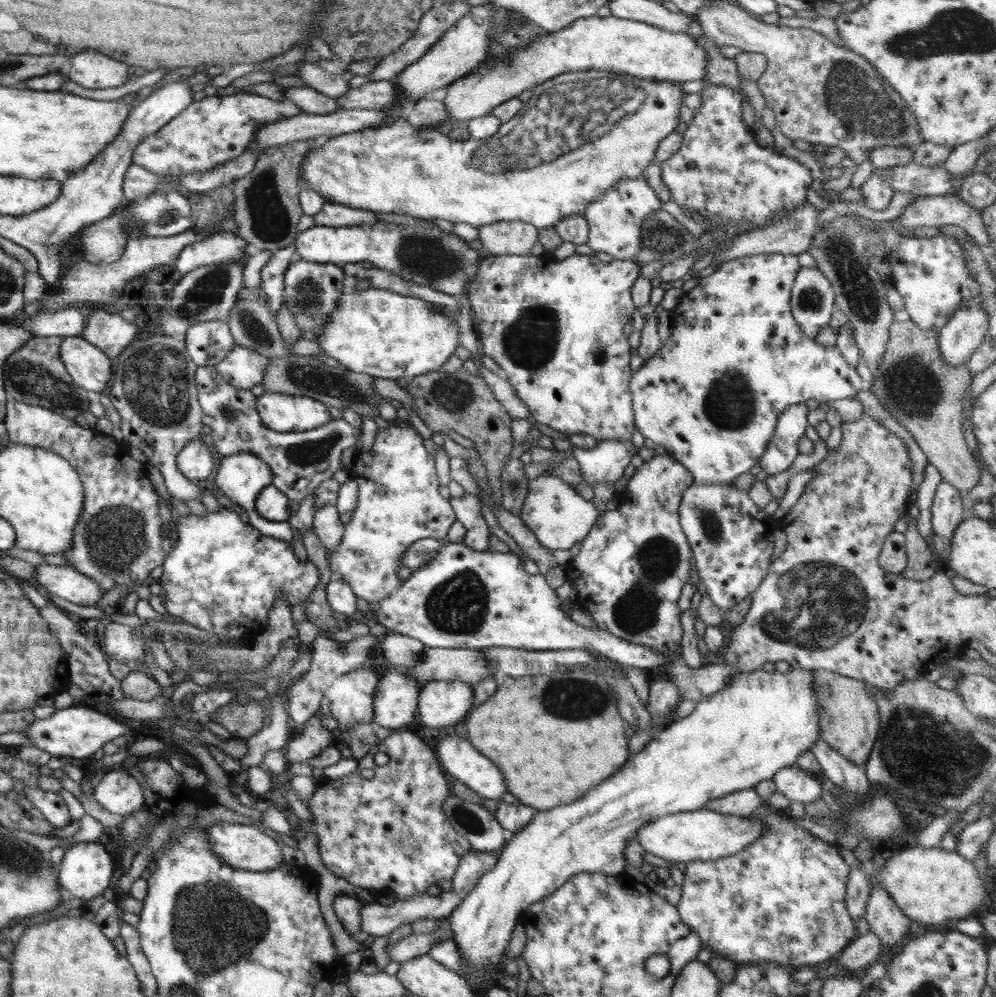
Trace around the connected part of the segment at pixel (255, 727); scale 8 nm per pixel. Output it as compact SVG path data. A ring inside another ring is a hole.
M253 700L246 703L227 703L209 716L210 722L226 728L233 738L246 739L265 727L264 708Z

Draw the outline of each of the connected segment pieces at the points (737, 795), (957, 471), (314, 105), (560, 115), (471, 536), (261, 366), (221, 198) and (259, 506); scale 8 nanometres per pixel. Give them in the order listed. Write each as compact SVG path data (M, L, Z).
M750 788L709 800L704 808L724 815L748 817L764 800L764 797L758 796L758 793L753 788Z
M899 317L889 328L889 340L881 362L873 370L872 384L867 384L869 390L883 406L888 406L889 415L897 420L918 443L927 456L929 465L936 466L944 481L958 488L963 496L977 486L980 475L979 463L974 459L971 450L966 445L962 431L962 398L966 389L971 386L971 372L967 363L958 367L946 364L940 358L938 350L938 331L920 328L910 318Z
M286 87L283 96L299 106L304 113L326 114L342 109L334 98L310 87Z
M610 71L606 77L596 78L592 81L577 80L576 72L563 72L554 76L546 83L536 86L532 90L534 100L531 103L524 102L515 118L503 122L501 128L492 136L481 143L478 139L457 141L450 139L441 129L418 129L412 126L406 119L398 119L388 126L368 127L356 132L348 132L338 136L332 136L316 150L309 150L303 159L300 175L306 179L308 189L319 192L326 202L342 204L354 209L368 210L372 212L395 213L409 215L422 219L443 219L446 221L464 222L470 226L488 226L500 222L521 221L530 223L535 228L554 227L560 220L571 215L583 215L588 205L600 199L600 197L619 180L634 180L642 176L642 172L650 162L654 161L658 145L672 134L680 122L680 105L683 103L683 93L680 85L668 81L656 81L641 79L630 75L618 74Z
M470 493L449 499L458 522L466 528L463 542L473 551L485 553L488 549L488 541L491 536L488 525L482 515L481 501Z
M236 345L215 365L216 372L233 387L251 389L263 381L269 359L256 351Z
M220 185L206 192L191 192L187 198L190 204L190 220L197 230L208 230L210 237L218 233L238 235L234 221L235 194L231 186Z
M273 485L265 487L255 502L255 509L262 518L276 521L278 524L290 518L292 508L292 501Z

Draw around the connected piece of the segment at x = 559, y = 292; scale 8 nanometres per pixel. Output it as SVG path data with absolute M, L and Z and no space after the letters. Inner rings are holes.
M574 254L562 261L546 264L544 268L528 268L528 255L489 255L480 262L478 273L474 281L468 285L467 297L471 304L471 315L474 316L473 324L478 341L483 347L484 356L492 357L508 375L507 381L514 388L516 396L529 408L529 413L550 428L567 434L589 434L598 441L602 440L631 440L634 434L634 416L632 393L629 389L629 380L633 370L630 369L632 348L624 335L624 326L631 323L632 314L637 310L631 299L632 286L641 278L641 268L633 260L616 260L601 262L598 257L586 254Z

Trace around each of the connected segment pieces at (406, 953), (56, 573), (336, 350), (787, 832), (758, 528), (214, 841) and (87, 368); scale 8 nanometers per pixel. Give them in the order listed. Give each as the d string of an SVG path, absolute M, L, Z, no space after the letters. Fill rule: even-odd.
M447 917L441 919L441 927L434 932L424 932L420 934L412 933L395 942L387 952L391 962L404 963L419 956L426 955L427 952L440 939L452 939L452 931Z
M44 562L35 568L35 582L47 593L74 602L80 606L97 606L106 589L90 576L68 565L50 565Z
M388 289L354 290L340 296L327 323L311 338L320 349L350 371L378 378L410 380L436 371L458 346L458 325L437 311L432 302Z
M766 814L766 816L762 818L762 821L766 823L768 832L763 834L763 837L752 842L752 844L749 844L748 847L743 848L740 852L730 856L723 856L716 860L695 860L682 865L684 875L681 885L682 896L678 905L675 906L682 922L696 932L704 945L710 946L715 954L723 955L728 960L737 961L741 964L764 964L765 962L772 962L798 969L832 960L858 935L855 922L848 914L845 903L845 890L851 866L848 866L848 863L842 859L836 844L833 845L818 837L814 837L814 835L804 830L804 828L782 820L778 814Z
M694 484L683 493L680 503L679 523L692 549L699 578L705 584L710 600L724 613L744 600L760 586L762 579L768 574L774 539L770 528L763 521L766 512L758 508L748 493L738 490L735 484Z
M220 823L212 825L208 830L209 847L215 856L234 868L242 868L248 871L267 871L284 864L281 849L277 839L270 834L260 832L256 826L244 826L244 824Z
M66 337L60 346L60 359L73 381L100 394L110 380L110 358L102 349L80 337Z

